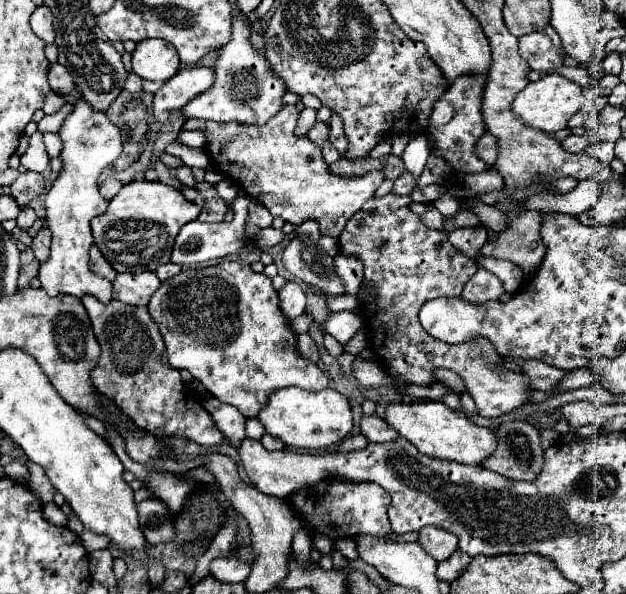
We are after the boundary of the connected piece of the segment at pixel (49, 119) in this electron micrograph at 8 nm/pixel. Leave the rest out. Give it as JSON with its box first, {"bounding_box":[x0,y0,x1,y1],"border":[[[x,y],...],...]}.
{"bounding_box":[37,103,71,133],"border":[[[65,103],[65,107],[61,107],[58,112],[52,115],[45,115],[39,123],[37,123],[37,129],[41,133],[52,132],[57,133],[59,131],[59,125],[63,121],[63,117],[71,111],[71,103]]]}

